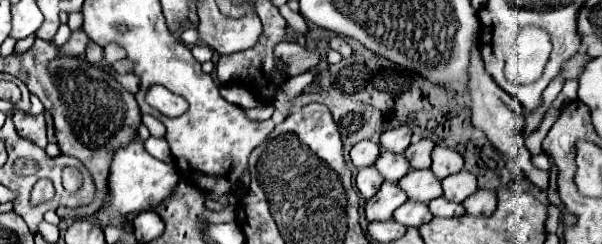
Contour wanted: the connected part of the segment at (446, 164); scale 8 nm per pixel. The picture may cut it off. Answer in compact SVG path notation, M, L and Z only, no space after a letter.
M436 145L432 151L432 171L438 179L444 179L452 173L458 173L464 167L464 159L458 151L444 147L444 145Z

